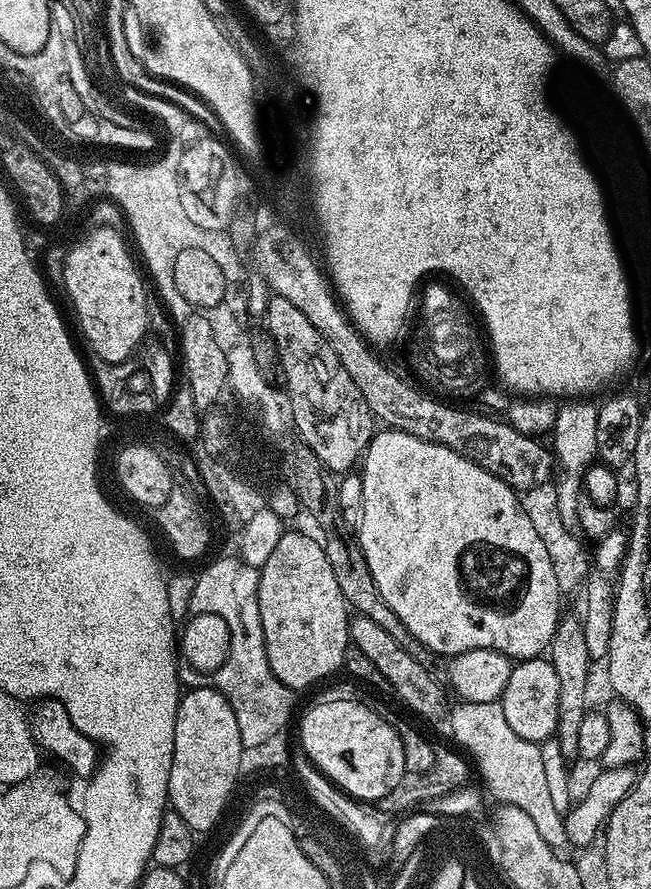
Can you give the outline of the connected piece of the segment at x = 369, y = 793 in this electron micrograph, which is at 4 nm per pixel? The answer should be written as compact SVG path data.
M320 700L300 720L303 755L342 792L360 802L379 802L404 776L402 742L394 726L375 707L354 701Z

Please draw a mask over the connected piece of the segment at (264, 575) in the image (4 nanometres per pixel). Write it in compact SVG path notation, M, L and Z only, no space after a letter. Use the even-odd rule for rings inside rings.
M285 530L278 538L278 546L270 550L270 558L266 558L266 562L259 569L258 614L262 618L266 658L270 662L273 674L287 688L299 690L326 679L331 672L340 672L344 667L344 652L350 645L350 607L338 588L324 545L296 531Z

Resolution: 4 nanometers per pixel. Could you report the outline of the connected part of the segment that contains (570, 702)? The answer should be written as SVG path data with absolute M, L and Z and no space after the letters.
M576 615L561 617L556 625L554 638L549 644L548 658L551 660L558 674L559 682L559 710L558 726L556 727L556 739L562 748L562 756L567 761L573 761L578 755L578 738L580 734L580 724L585 718L588 705L588 678L590 676L590 666L592 659L589 656L586 639L581 619Z

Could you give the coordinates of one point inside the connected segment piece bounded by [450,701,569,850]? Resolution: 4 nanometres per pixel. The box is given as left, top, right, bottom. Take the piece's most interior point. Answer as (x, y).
(511, 766)

